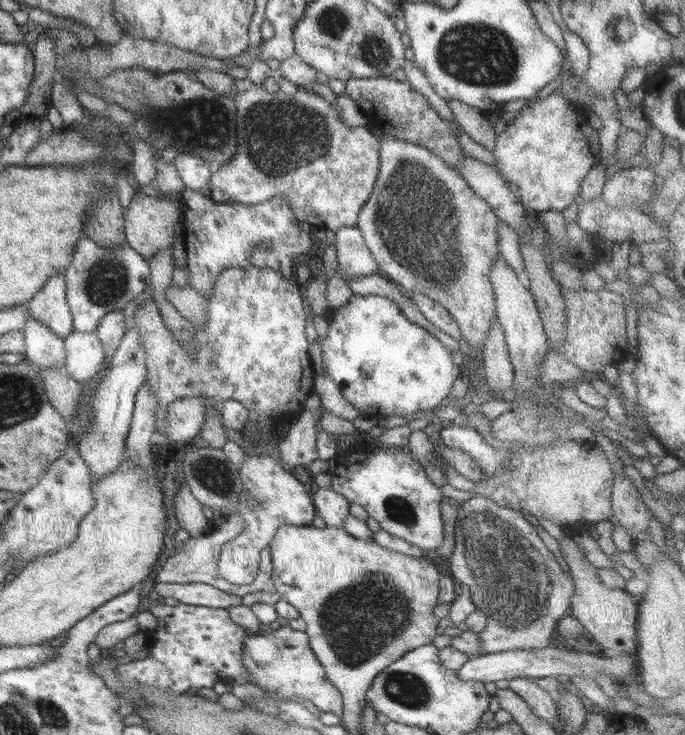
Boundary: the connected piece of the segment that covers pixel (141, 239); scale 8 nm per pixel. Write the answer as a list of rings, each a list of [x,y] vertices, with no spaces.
[[[136,191],[123,215],[127,243],[144,259],[150,259],[156,251],[173,245],[176,225],[182,222],[182,211],[182,206],[170,198],[161,195],[152,197]]]

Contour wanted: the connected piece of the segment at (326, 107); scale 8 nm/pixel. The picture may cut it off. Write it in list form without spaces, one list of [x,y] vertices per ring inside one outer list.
[[[261,86],[234,94],[236,106],[237,151],[234,157],[212,170],[209,191],[222,190],[244,205],[268,202],[282,196],[296,218],[313,225],[318,232],[330,228],[356,227],[358,215],[370,198],[380,170],[380,140],[370,127],[348,127],[332,103],[312,90],[298,89],[287,95],[284,91],[268,92]]]

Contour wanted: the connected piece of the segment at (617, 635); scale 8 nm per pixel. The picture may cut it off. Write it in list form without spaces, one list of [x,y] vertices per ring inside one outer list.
[[[558,538],[564,559],[570,568],[575,593],[570,598],[569,614],[580,621],[588,635],[588,639],[597,645],[605,654],[632,653],[638,648],[636,631],[638,601],[624,589],[608,588],[597,576],[597,568],[584,559],[584,552],[572,538]]]

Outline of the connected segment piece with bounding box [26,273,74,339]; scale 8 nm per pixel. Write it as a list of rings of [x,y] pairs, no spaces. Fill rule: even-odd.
[[[56,274],[26,303],[33,318],[48,326],[62,339],[74,332],[73,315],[66,299],[65,289],[65,274]]]

